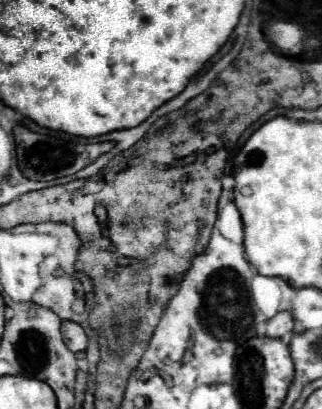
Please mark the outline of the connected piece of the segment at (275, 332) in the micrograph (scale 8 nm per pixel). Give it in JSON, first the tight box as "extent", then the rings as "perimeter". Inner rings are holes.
{"extent":[265,313,293,339],"perimeter":[[[279,313],[273,319],[269,319],[265,325],[265,337],[289,339],[291,333],[293,333],[293,319],[289,313]]]}

